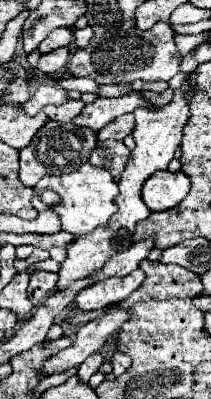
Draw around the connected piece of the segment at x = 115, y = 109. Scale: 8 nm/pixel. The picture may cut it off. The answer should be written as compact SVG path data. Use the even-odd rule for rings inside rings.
M130 92L118 98L98 98L92 104L86 104L84 110L74 118L78 126L88 126L94 132L104 128L114 118L120 118L124 114L132 114L136 108L146 110L158 110L158 106L150 104L140 92Z

